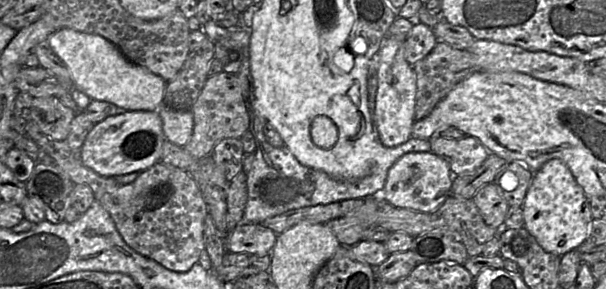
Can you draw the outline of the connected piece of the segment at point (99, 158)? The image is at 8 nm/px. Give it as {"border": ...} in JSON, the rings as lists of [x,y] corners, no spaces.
{"border":[[[125,111],[92,128],[80,148],[80,160],[103,177],[142,172],[160,161],[165,141],[158,111]]]}

